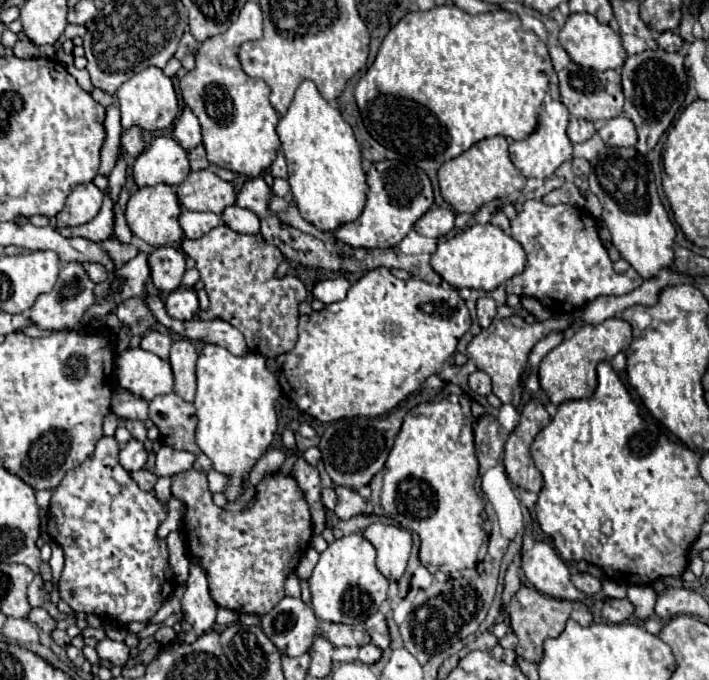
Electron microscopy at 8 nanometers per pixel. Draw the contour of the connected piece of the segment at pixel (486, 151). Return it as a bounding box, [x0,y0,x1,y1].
[438,136,526,214]

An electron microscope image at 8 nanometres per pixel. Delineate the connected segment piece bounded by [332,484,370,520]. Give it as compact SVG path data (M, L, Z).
M332 484L332 488L338 494L338 504L334 510L338 518L348 520L356 514L370 514L370 508L366 506L366 502L360 498L360 494L356 490L346 488L346 486L338 486L338 484Z

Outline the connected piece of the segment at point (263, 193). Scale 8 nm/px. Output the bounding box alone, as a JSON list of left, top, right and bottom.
[236,176,272,216]

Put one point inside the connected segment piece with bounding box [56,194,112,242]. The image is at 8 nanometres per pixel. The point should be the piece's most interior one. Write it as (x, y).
(99, 229)

